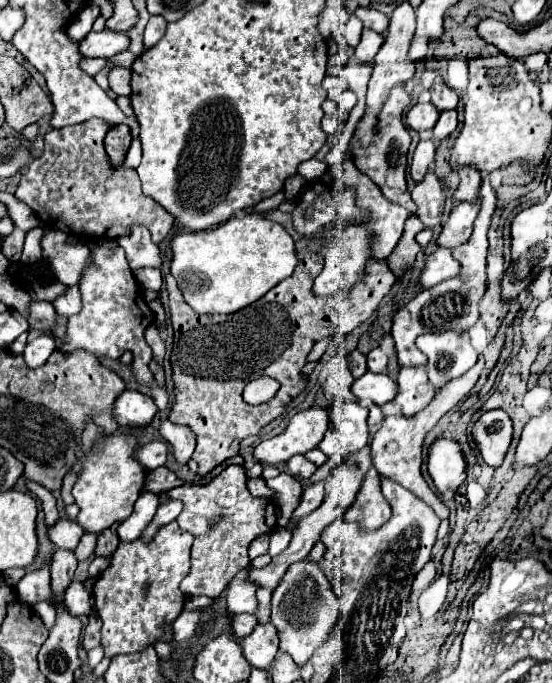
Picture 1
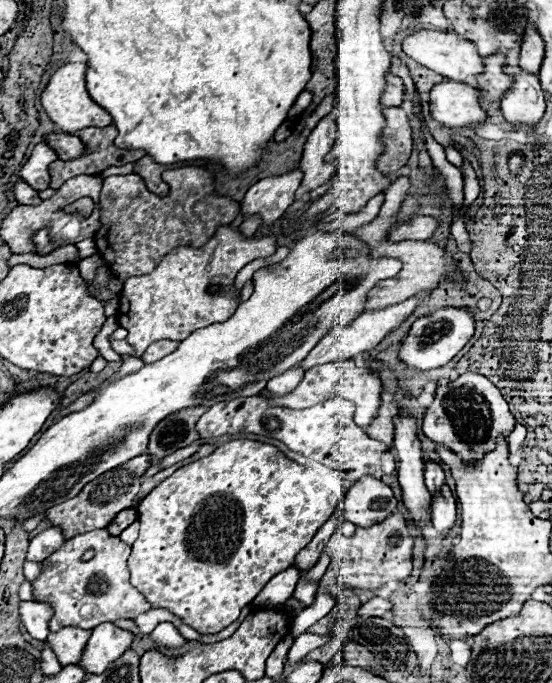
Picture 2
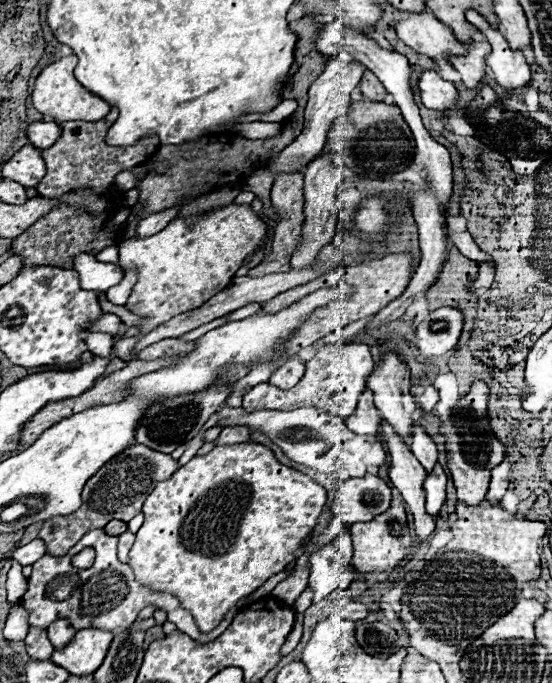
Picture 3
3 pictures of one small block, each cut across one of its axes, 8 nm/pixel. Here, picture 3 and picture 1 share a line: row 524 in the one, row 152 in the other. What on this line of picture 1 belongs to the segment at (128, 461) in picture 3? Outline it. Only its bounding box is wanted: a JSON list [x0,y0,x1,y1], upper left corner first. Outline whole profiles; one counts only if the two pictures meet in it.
[14,120,174,244]

